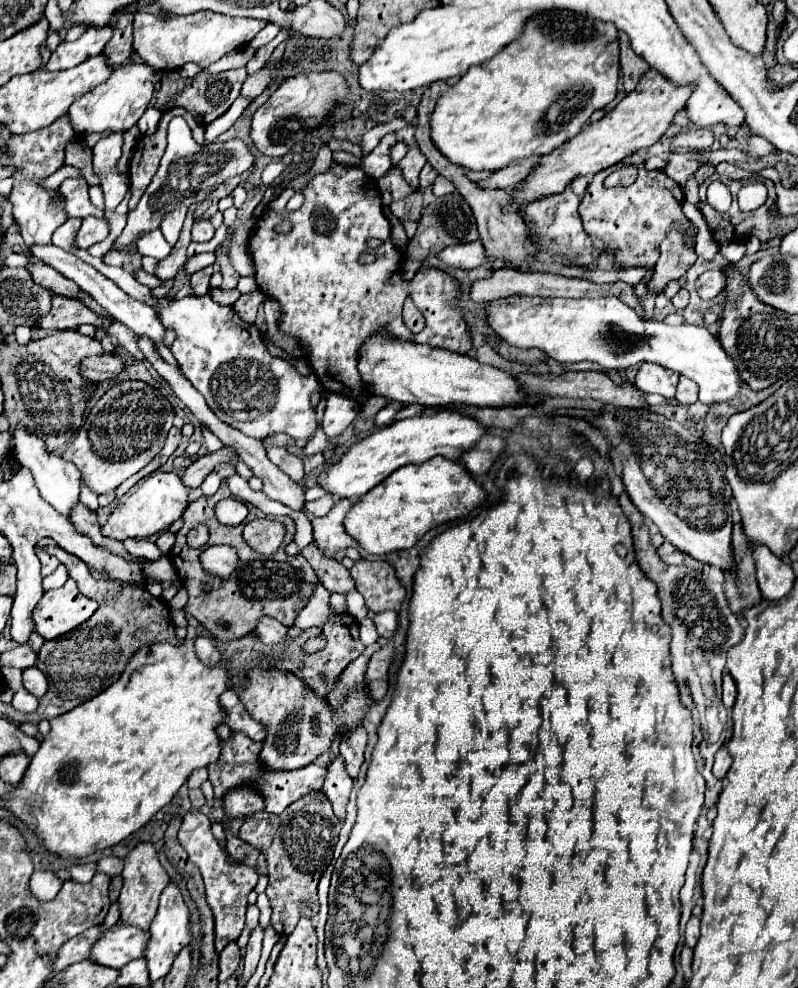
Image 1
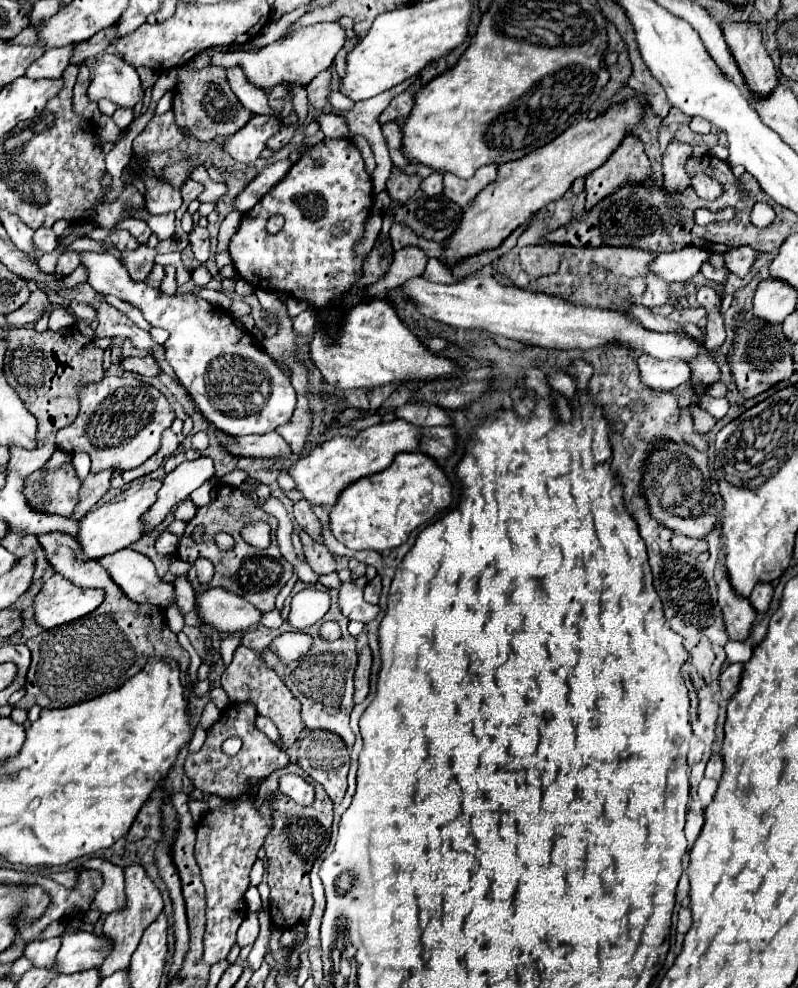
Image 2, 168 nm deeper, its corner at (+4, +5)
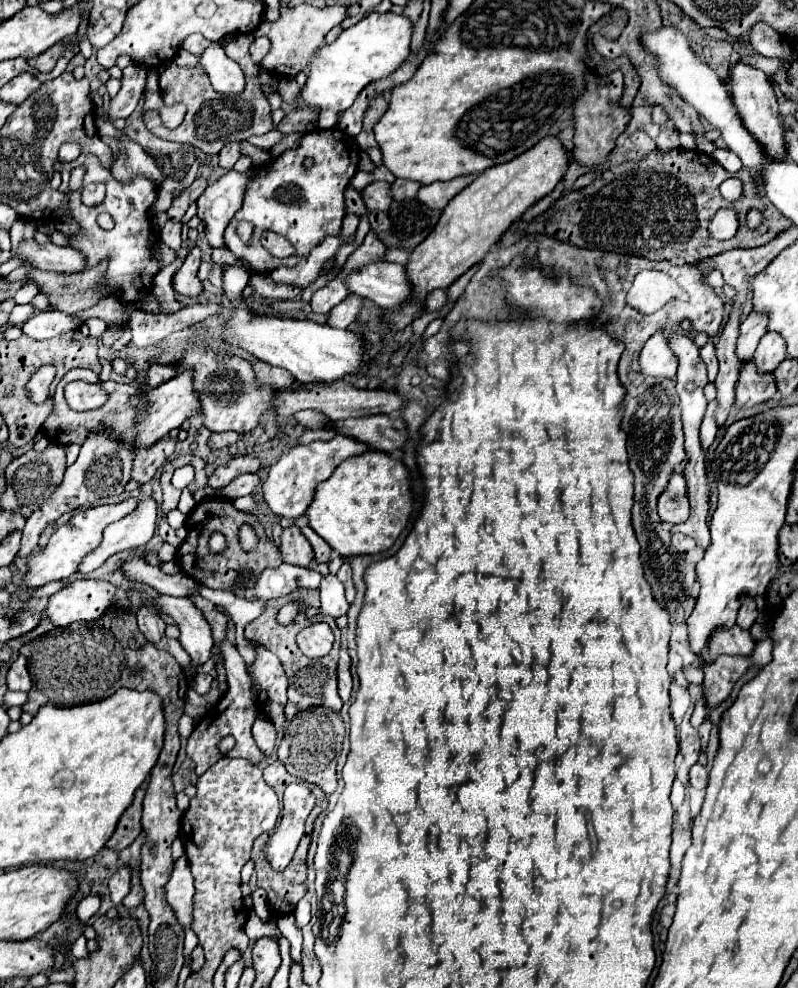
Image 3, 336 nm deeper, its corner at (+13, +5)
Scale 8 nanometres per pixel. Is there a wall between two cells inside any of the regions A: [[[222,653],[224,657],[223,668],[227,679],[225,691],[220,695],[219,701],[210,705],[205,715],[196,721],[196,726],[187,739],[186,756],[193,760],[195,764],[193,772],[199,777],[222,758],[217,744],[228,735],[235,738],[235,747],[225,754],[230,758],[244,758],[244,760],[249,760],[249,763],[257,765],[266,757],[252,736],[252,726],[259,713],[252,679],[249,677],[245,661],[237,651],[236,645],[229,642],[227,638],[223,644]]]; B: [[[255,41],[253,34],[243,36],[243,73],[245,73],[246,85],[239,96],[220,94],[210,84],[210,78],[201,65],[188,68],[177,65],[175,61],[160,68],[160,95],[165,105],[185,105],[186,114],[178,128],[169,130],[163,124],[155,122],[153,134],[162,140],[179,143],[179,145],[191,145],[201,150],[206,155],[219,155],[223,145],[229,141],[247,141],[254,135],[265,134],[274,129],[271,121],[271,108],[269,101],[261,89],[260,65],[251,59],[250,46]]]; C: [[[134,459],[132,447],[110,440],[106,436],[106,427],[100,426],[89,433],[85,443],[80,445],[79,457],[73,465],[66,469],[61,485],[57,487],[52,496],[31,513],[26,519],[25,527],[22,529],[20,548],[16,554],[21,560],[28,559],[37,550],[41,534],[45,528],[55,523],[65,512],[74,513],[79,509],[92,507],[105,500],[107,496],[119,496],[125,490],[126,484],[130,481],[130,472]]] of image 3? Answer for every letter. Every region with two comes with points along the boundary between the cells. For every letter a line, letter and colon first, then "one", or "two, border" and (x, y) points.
A: one
B: one
C: one

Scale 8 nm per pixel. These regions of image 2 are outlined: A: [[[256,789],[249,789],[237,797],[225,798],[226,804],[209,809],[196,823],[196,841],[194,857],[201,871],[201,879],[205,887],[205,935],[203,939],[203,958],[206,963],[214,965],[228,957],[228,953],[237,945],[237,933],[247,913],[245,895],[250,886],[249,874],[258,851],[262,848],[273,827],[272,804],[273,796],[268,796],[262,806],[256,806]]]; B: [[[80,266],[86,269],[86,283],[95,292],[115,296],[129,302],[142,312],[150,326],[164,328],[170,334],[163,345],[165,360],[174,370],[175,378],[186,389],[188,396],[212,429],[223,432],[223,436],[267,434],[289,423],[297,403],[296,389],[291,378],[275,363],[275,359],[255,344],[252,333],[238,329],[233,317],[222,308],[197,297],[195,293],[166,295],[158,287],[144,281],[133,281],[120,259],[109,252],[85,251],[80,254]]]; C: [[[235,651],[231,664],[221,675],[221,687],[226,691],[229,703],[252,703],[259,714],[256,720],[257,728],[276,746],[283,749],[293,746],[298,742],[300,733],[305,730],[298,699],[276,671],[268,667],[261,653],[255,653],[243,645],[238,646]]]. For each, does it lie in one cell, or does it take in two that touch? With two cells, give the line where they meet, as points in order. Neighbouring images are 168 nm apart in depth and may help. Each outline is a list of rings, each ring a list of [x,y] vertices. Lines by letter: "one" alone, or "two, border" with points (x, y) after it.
A: one
B: one
C: two, border (259, 716), (264, 715), (274, 724), (279, 732), (282, 746)

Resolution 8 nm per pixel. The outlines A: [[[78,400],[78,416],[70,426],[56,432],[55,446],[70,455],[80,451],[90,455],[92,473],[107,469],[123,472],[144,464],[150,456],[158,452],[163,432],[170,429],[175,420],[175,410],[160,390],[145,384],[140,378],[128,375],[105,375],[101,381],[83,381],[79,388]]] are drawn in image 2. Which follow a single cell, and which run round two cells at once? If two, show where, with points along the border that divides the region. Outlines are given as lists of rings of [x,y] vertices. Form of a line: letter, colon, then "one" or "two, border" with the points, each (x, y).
A: one

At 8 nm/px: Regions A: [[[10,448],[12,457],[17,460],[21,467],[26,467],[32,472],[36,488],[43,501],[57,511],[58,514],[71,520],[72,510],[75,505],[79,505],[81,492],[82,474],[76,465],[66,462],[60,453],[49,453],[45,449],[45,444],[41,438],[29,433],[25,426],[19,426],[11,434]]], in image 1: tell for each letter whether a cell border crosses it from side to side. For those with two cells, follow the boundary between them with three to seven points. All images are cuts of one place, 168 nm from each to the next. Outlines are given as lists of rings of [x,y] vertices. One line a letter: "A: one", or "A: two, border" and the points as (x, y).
A: one

